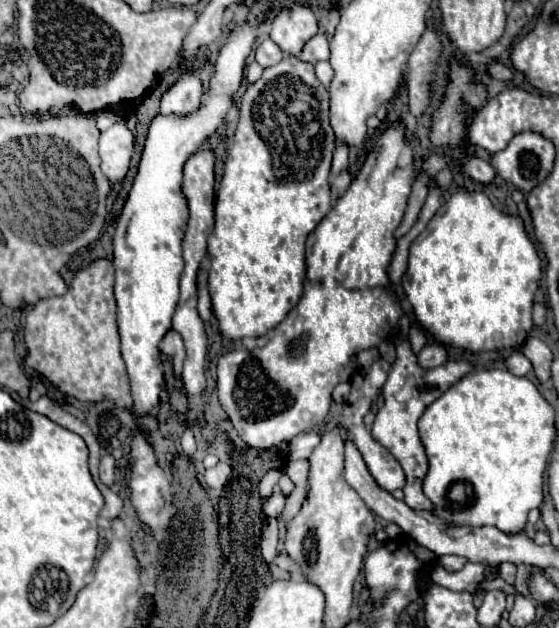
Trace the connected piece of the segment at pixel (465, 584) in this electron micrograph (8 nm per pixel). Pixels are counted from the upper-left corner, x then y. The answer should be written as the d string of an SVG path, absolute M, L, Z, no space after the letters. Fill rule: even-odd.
M468 562L458 572L446 572L442 566L434 566L434 570L430 574L430 580L434 584L440 584L440 586L448 588L448 590L474 592L476 586L484 580L484 570L486 570L486 566L480 564L480 562Z

